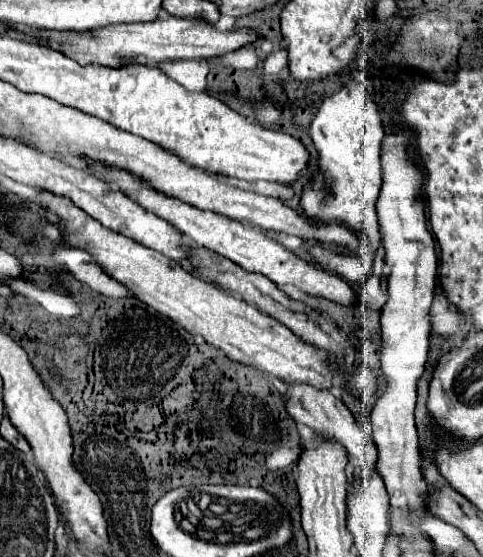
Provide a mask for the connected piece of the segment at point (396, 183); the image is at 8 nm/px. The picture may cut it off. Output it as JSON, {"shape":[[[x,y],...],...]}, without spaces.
{"shape":[[[396,131],[392,135],[386,135],[382,141],[382,169],[384,169],[384,183],[382,191],[376,203],[380,231],[382,231],[382,243],[386,249],[386,263],[390,267],[388,275],[388,301],[382,309],[382,375],[386,379],[386,389],[378,397],[374,411],[370,415],[370,421],[374,425],[374,441],[378,447],[378,463],[376,469],[384,479],[384,485],[390,495],[390,505],[396,509],[424,509],[424,497],[426,497],[426,481],[420,471],[420,449],[418,449],[418,431],[414,421],[414,409],[416,409],[416,395],[418,395],[418,379],[424,375],[426,367],[426,355],[428,355],[428,337],[430,337],[430,305],[434,297],[436,287],[436,249],[434,249],[434,237],[428,231],[426,225],[426,209],[422,201],[422,173],[408,161],[406,155],[406,133]]]}

